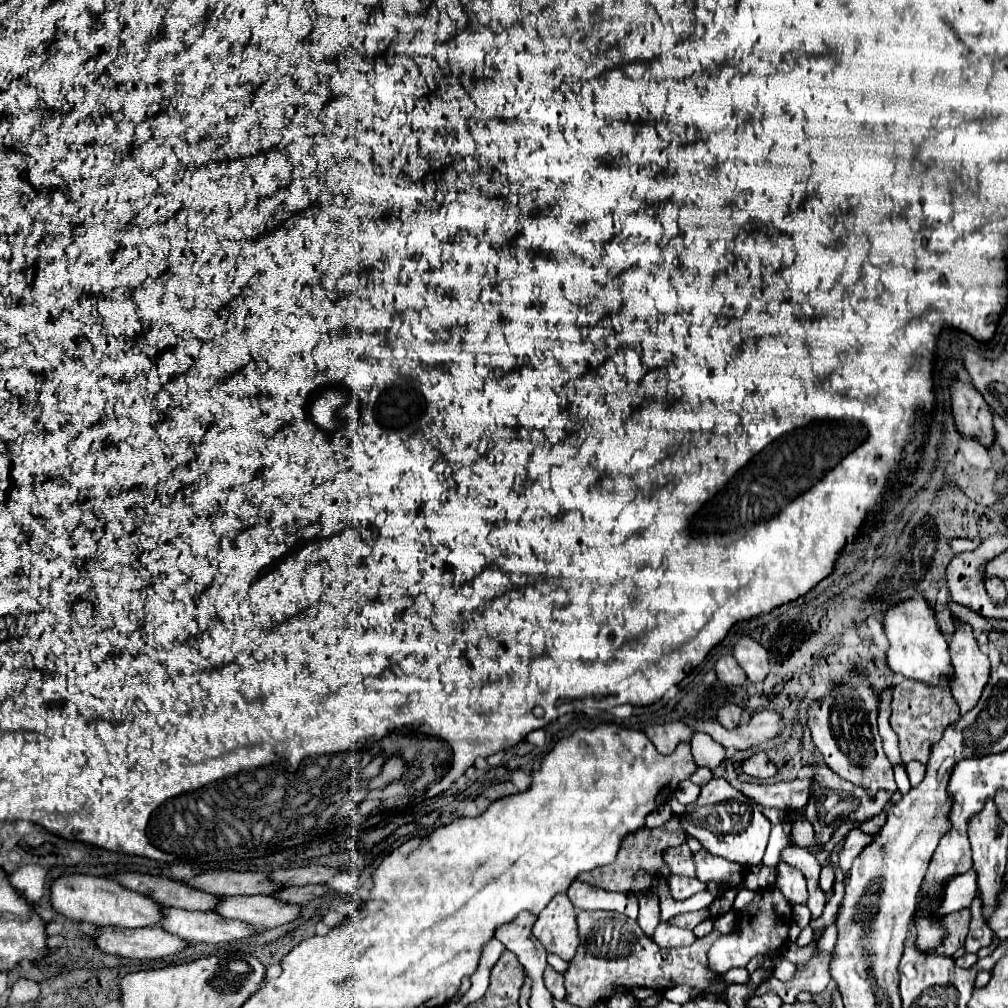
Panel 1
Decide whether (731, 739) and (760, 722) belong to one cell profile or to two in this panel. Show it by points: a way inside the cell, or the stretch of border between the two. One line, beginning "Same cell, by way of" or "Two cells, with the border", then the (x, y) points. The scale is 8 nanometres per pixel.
Same cell, by way of (746, 733)

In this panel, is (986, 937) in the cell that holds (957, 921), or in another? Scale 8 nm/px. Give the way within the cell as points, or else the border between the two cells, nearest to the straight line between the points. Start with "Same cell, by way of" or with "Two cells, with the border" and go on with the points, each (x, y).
Two cells, with the border (963, 946), (966, 936), (968, 935), (969, 925), (971, 922), (970, 907)

